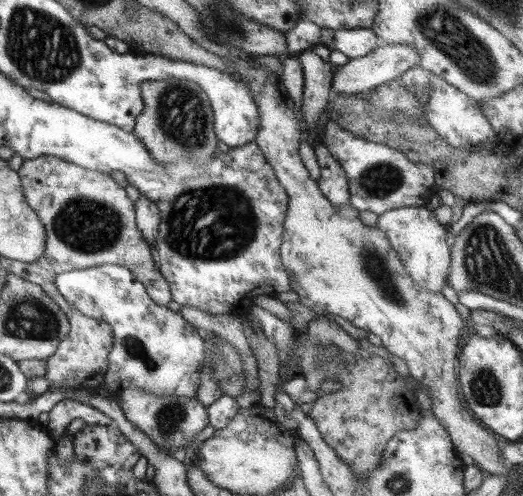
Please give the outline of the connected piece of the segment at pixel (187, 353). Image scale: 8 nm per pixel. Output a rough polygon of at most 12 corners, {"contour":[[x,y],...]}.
{"contour":[[129,269],[54,284],[112,326],[103,387],[197,394],[203,333],[157,305]]}

